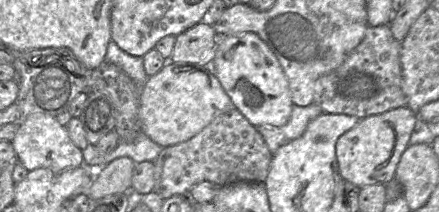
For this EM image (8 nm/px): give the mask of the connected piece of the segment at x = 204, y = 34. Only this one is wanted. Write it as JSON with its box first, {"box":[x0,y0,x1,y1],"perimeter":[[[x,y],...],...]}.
{"box":[170,22,216,65],"perimeter":[[[199,22],[176,36],[170,61],[206,65],[213,61],[216,33],[209,22]]]}

